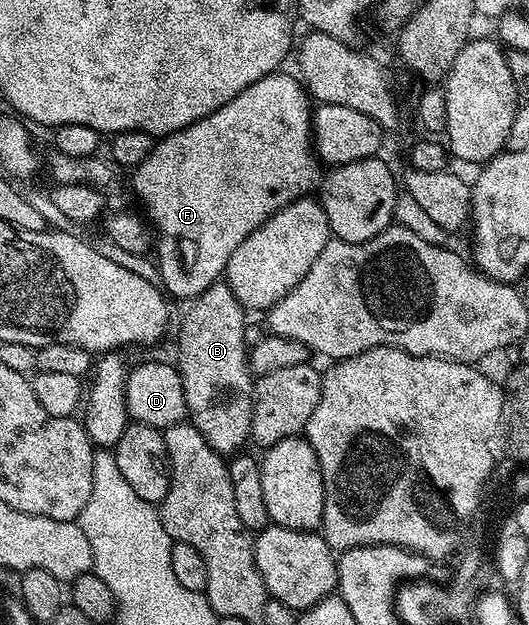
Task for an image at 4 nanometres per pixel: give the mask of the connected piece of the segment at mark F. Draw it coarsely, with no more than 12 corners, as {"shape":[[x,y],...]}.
{"shape":[[275,72],[133,171],[167,295],[313,195],[337,241],[394,222],[381,157],[323,167]]}

